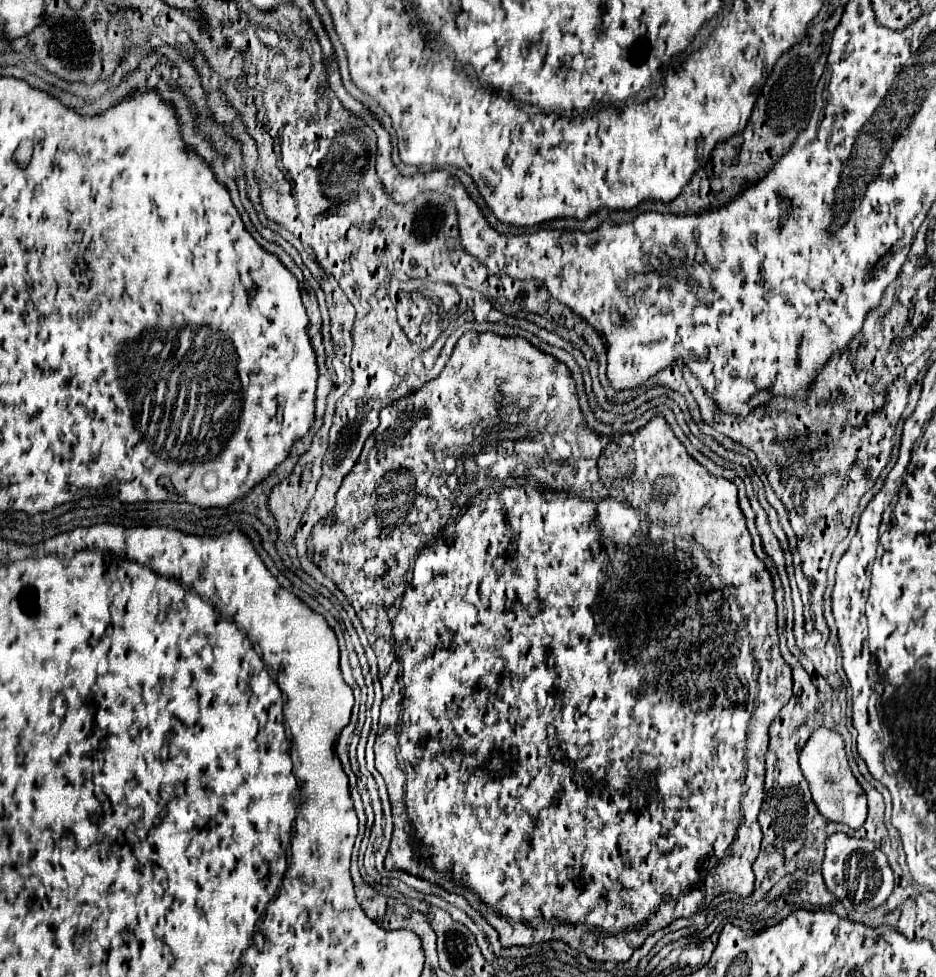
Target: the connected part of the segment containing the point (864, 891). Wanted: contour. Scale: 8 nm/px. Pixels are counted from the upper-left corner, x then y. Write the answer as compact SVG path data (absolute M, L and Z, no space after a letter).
M832 834L826 840L826 856L822 862L826 888L848 912L868 912L888 900L894 890L894 874L886 856L870 840L858 840L848 834Z

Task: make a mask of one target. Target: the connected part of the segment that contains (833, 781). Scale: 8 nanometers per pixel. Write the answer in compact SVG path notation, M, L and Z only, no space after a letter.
M818 728L812 732L810 740L806 742L800 754L800 770L810 786L812 800L824 818L828 818L830 822L846 824L852 830L858 830L866 822L866 794L850 772L844 740L836 732L826 728Z

